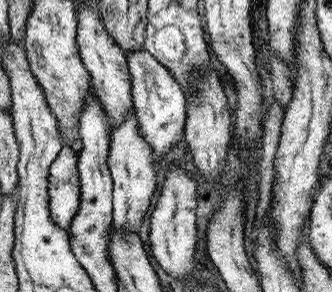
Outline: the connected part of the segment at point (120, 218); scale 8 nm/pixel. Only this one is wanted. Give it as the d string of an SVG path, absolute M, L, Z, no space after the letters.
M134 109L130 115L110 130L110 148L108 149L108 168L114 183L112 189L113 211L112 225L116 231L128 233L139 231L143 215L151 205L151 197L157 189L157 173L153 169L153 154L151 146L142 138L138 130L139 120Z

